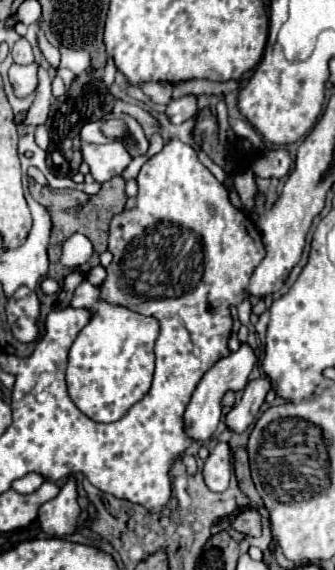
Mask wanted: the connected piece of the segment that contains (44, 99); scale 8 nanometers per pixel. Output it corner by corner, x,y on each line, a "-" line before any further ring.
38,69
38,79
40,79
38,95
36,95
34,105
32,105
27,112
24,125
45,124
50,113
50,101
54,99
54,95
52,95
52,91
50,91
50,77
48,77
48,71

